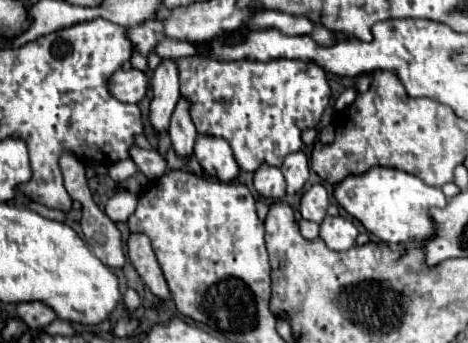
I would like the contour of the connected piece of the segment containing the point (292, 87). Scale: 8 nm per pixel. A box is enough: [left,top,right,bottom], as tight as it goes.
[173,55,331,171]

